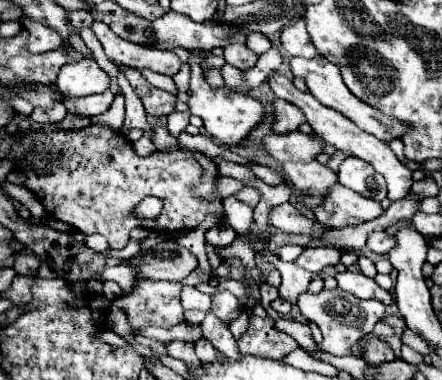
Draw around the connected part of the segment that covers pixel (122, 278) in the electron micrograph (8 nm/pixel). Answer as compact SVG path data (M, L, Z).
M114 265L114 267L106 267L100 277L106 281L106 279L112 279L116 281L120 287L122 287L122 296L128 296L134 289L134 271L128 267L128 265Z

